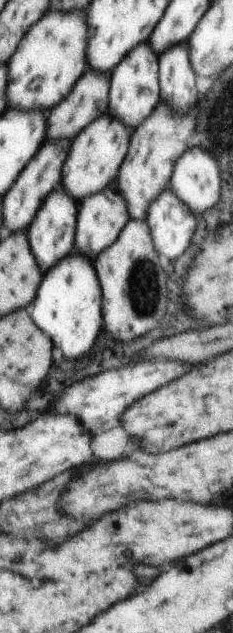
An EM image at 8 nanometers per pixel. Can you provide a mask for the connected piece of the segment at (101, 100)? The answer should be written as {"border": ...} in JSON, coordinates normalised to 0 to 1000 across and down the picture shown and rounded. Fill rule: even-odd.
{"border":[[[378,111],[343,130],[326,130],[326,142],[275,153],[258,167],[232,167],[206,177],[206,190],[223,193],[223,205],[206,205],[206,224],[240,224],[258,218],[326,215],[369,196],[455,177],[455,142],[464,123],[446,117],[412,117]]]}

